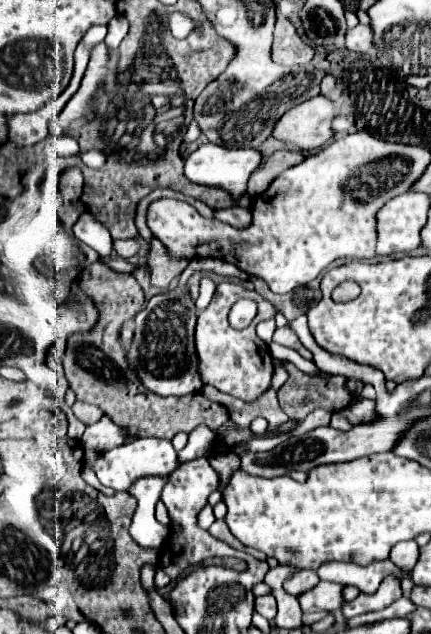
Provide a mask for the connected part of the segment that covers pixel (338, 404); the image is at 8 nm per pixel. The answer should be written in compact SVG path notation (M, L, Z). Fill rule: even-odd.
M284 362L284 366L290 372L290 378L278 390L278 400L280 400L280 408L294 422L288 422L288 426L282 426L278 432L290 432L292 428L296 428L296 422L302 422L316 408L323 408L324 410L330 410L330 412L340 412L346 406L350 406L350 402L354 400L354 394L346 388L346 378L314 378L314 376L308 376L308 374L300 372L290 362Z

